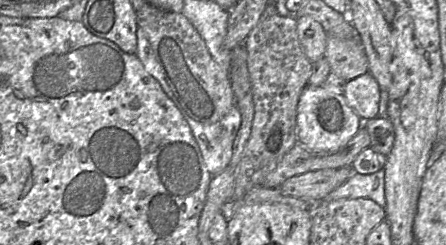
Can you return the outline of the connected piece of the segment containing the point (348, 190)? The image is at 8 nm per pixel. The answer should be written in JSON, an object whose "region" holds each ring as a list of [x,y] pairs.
{"region":[[[381,169],[373,174],[353,173],[340,187],[330,192],[323,201],[337,199],[368,198],[385,209],[385,171]]]}

